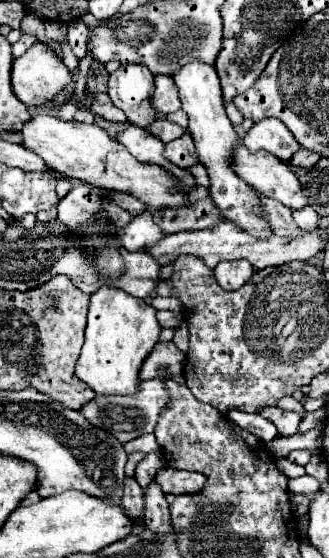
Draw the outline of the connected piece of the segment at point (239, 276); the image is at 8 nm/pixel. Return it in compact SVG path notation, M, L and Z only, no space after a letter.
M224 260L214 268L214 274L224 290L238 290L252 278L254 268L248 260Z

